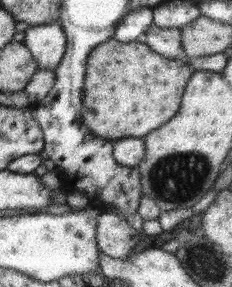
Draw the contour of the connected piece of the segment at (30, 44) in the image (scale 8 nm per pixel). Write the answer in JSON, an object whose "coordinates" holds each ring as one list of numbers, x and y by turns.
{"coordinates":[[59,22,32,26,24,32,23,43,38,62,39,70,54,70,66,52,66,36]]}

